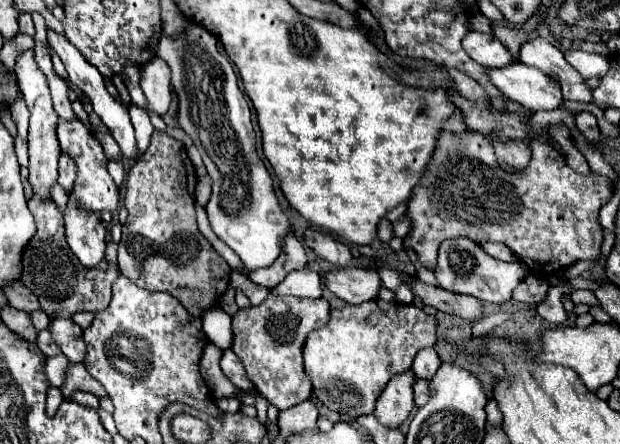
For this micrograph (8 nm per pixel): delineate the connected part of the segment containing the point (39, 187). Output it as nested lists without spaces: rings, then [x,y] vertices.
[[[26,49],[18,55],[16,59],[16,77],[18,77],[18,87],[22,91],[22,97],[26,101],[26,107],[30,111],[30,135],[28,135],[28,151],[30,151],[30,185],[36,195],[48,197],[50,185],[56,183],[58,179],[58,157],[60,157],[60,145],[56,139],[56,129],[58,129],[58,115],[52,107],[52,97],[48,89],[48,81],[40,67],[34,61],[34,51]]]

